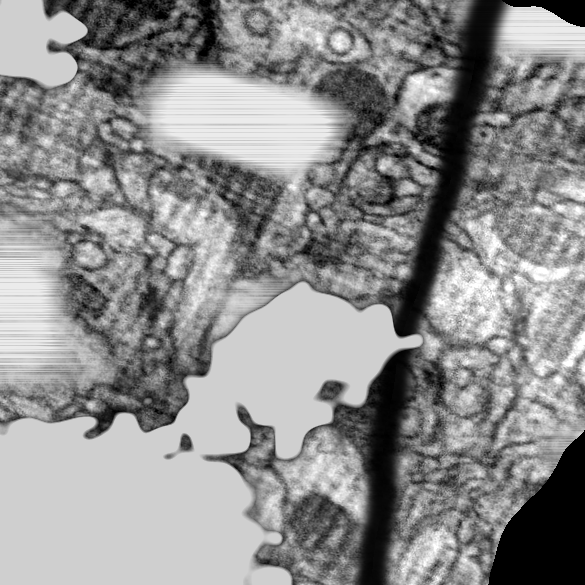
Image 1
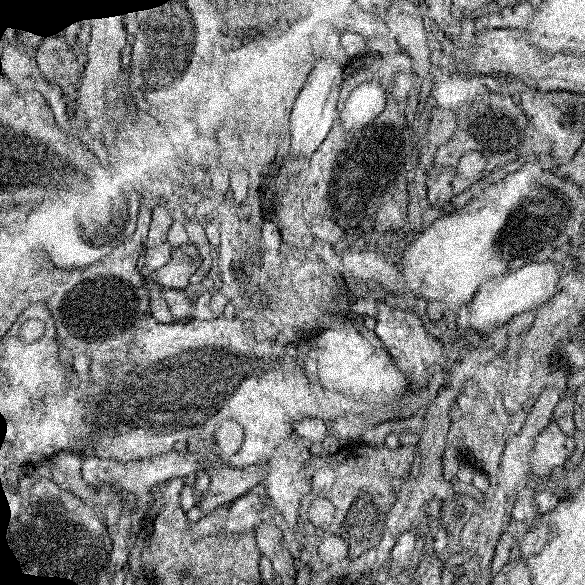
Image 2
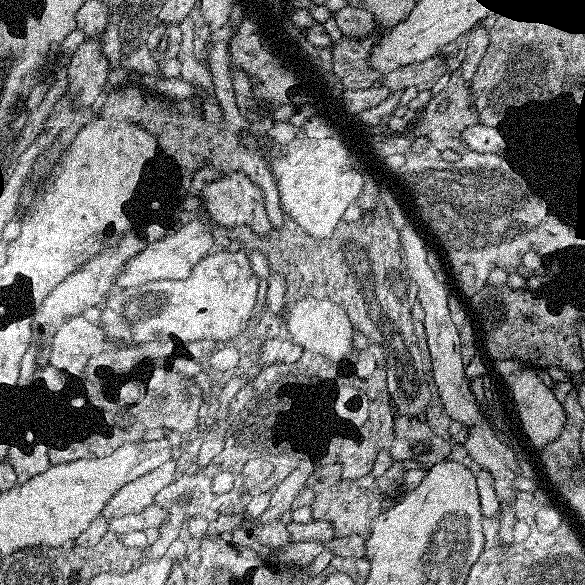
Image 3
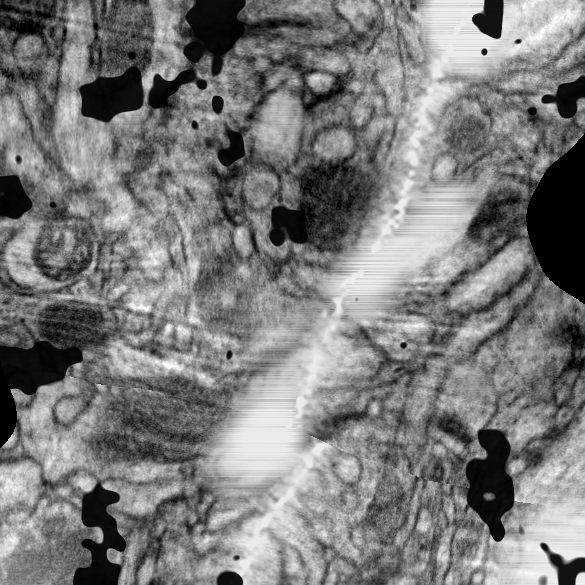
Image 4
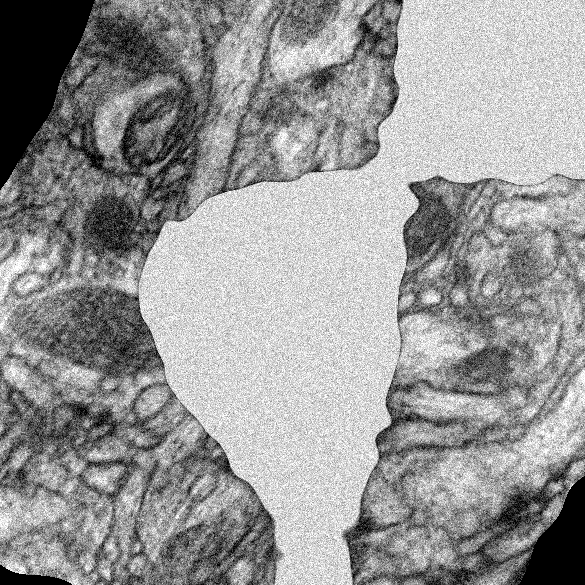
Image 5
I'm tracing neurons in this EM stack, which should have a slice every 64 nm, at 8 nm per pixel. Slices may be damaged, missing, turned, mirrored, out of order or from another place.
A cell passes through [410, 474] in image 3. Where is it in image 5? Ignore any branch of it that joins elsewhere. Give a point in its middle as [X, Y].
[306, 87]

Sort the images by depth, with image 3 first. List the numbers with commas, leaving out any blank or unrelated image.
3, 5, 4, 2, 1

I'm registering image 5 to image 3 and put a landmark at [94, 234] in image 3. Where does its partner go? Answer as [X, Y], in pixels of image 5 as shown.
[479, 451]

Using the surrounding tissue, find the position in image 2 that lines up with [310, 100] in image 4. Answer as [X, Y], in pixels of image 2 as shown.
[345, 62]

